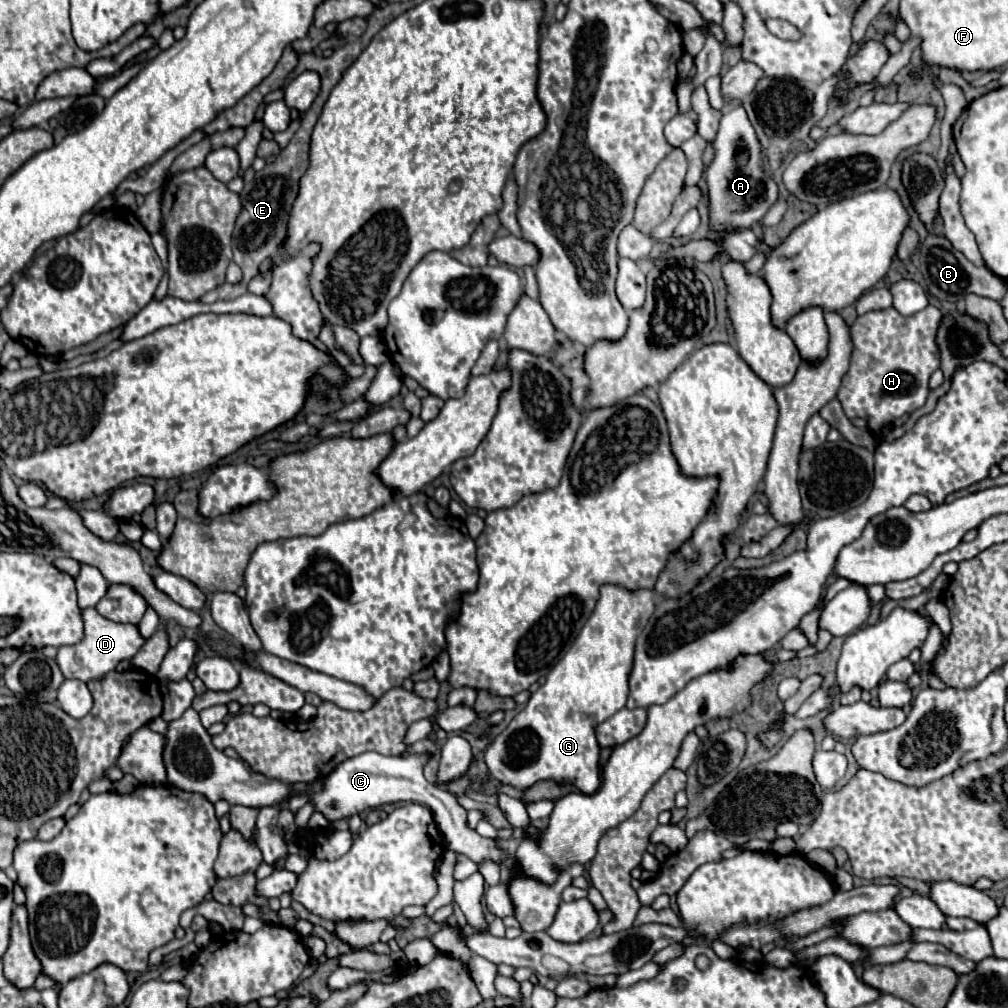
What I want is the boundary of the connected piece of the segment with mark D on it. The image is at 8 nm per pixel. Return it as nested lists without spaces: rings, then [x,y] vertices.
[[[85,608],[81,614],[83,614],[83,622],[85,622],[85,638],[73,646],[61,646],[57,652],[57,664],[65,678],[77,678],[83,682],[101,678],[103,674],[111,672],[119,662],[131,660],[145,644],[145,638],[141,636],[141,632],[135,624],[111,622],[111,620],[103,618],[95,608]]]

